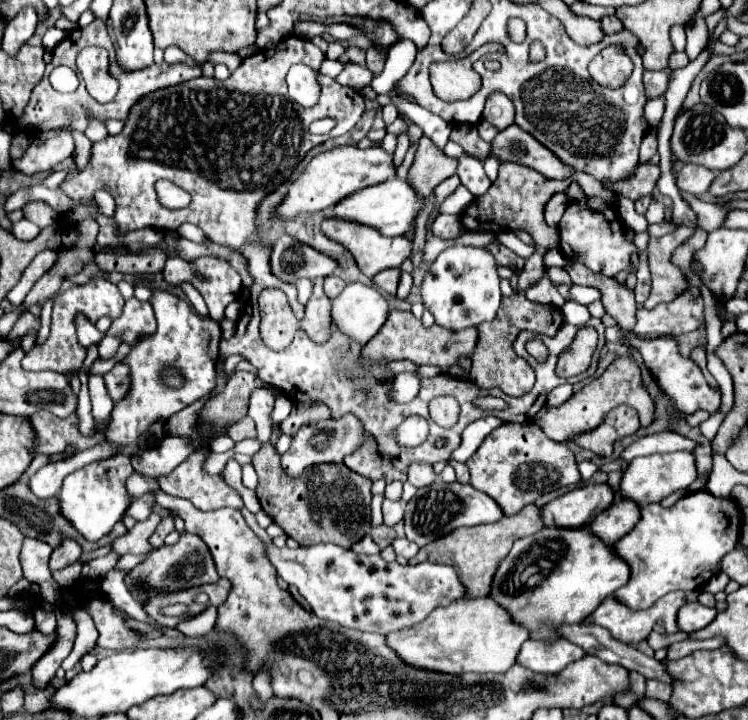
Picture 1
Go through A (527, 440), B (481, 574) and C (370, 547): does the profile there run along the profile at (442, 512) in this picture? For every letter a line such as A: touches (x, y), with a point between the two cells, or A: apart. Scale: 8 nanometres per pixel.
A: touches (489, 497)
B: touches (460, 527)
C: apart

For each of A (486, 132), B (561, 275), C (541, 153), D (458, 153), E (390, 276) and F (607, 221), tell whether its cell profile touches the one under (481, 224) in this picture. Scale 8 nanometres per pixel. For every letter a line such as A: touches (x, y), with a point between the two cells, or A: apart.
A: apart
B: apart
C: touches (536, 170)
D: touches (485, 192)
E: apart
F: touches (558, 237)

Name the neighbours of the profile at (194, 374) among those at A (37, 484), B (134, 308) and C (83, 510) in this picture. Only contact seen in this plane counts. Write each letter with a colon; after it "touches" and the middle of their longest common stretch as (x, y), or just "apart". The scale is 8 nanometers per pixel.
A: touches (113, 443)
B: touches (154, 316)
C: touches (124, 454)

